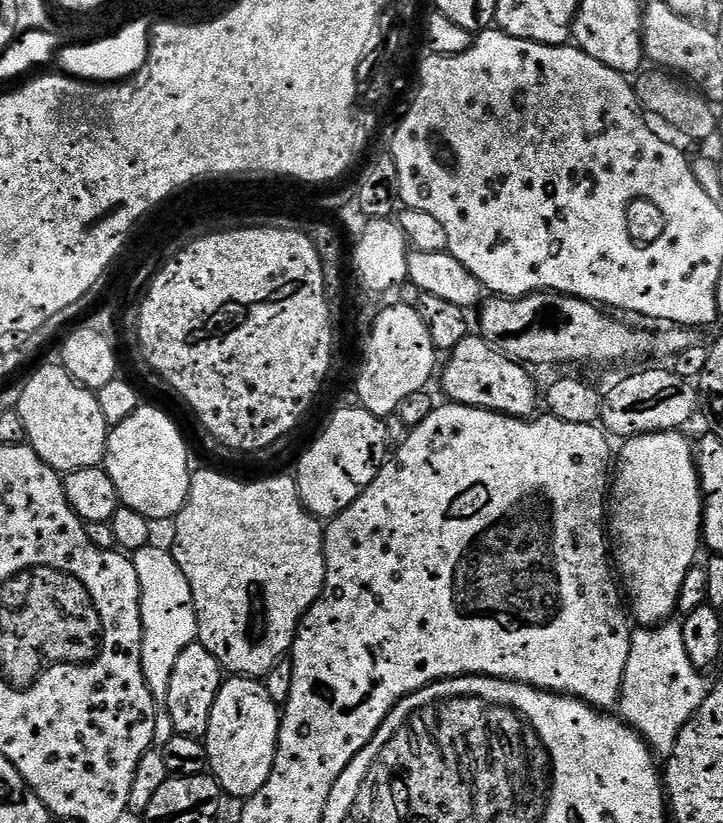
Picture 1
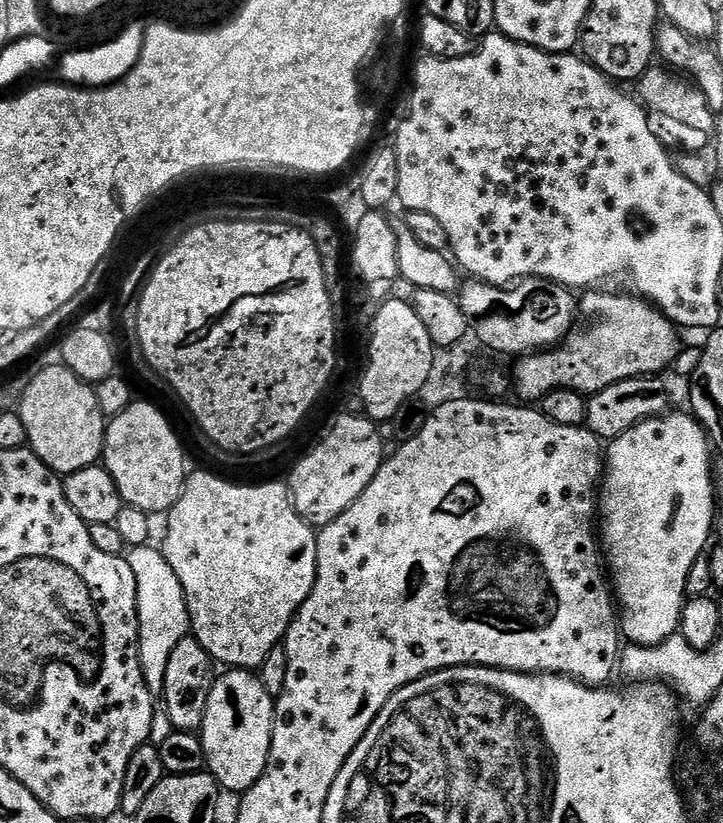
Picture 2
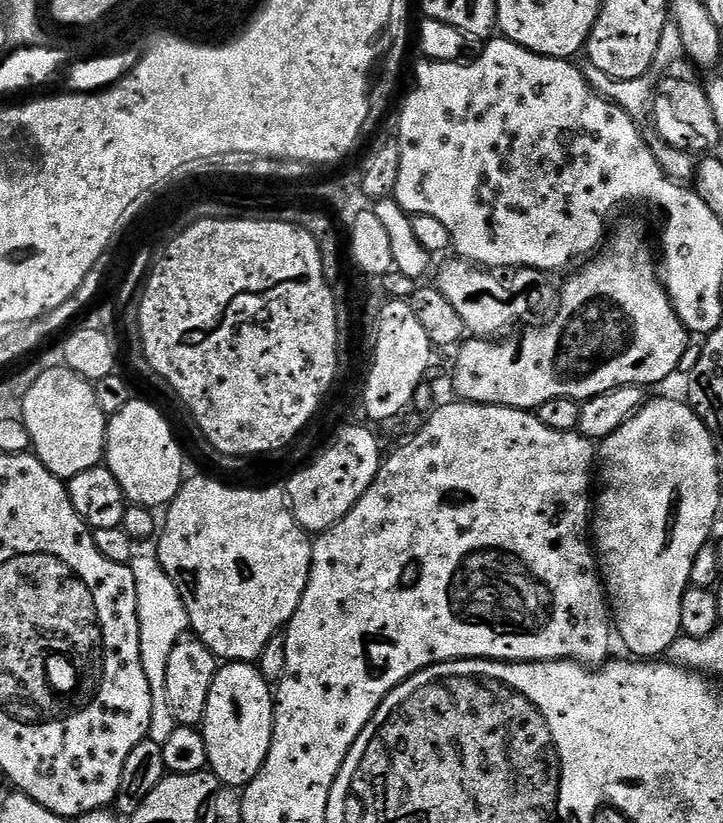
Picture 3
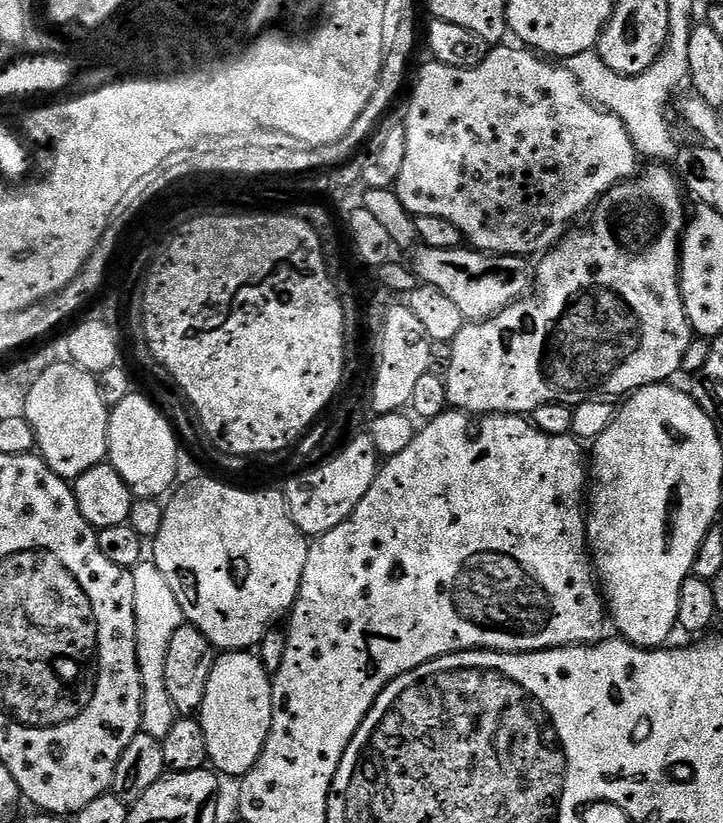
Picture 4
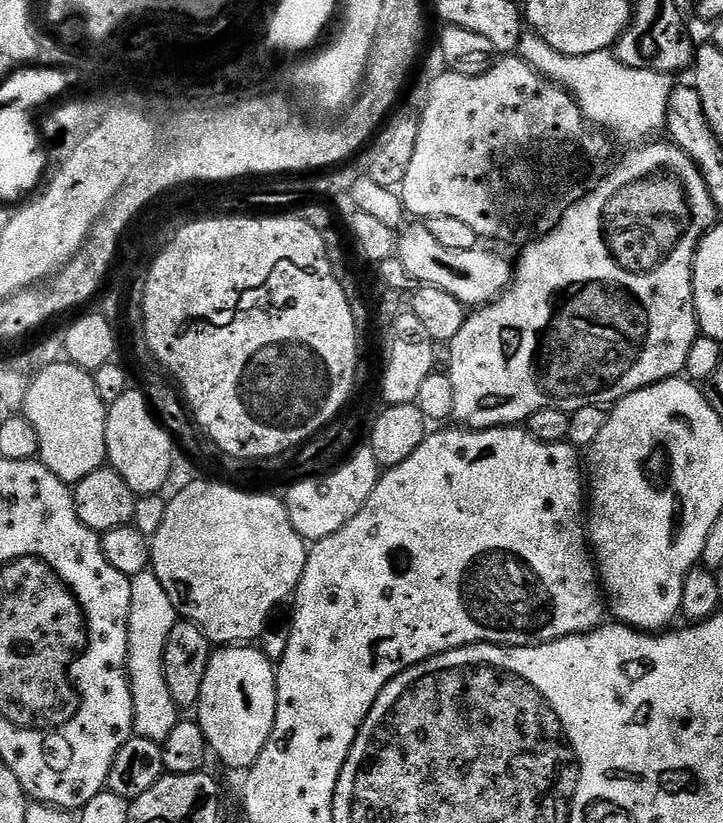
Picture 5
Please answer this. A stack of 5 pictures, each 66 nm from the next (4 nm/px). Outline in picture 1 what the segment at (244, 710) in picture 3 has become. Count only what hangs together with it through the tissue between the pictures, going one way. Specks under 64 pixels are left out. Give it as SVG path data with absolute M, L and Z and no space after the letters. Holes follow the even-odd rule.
M233 675L221 684L210 714L206 747L211 775L220 783L225 797L247 798L266 786L266 778L270 778L270 770L274 766L280 714L281 709L272 701L270 694L266 694L259 679Z

